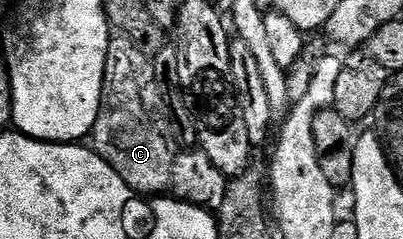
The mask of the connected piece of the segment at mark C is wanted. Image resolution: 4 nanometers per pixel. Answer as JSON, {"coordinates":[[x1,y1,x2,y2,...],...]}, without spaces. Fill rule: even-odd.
{"coordinates":[[112,36,103,80,103,98,93,130,95,152,105,159,105,163,109,163,109,167,113,167,115,176,123,180,123,183,136,194,159,193,155,195,163,195,171,187,173,163,177,152,177,146,171,142,171,129,173,130,173,121,169,116,169,105,162,91,159,90,152,58,146,57,127,37]]}

